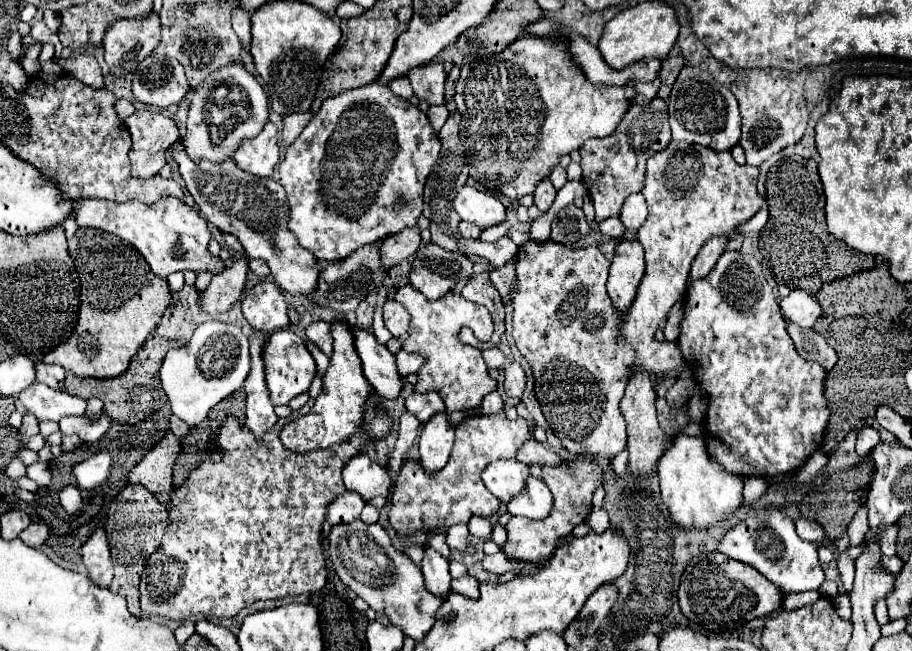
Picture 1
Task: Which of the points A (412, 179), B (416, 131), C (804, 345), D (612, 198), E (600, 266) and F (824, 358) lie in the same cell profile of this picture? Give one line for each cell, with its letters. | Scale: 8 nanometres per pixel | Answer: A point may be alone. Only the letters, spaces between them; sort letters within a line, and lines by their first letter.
A B
C F
D
E

